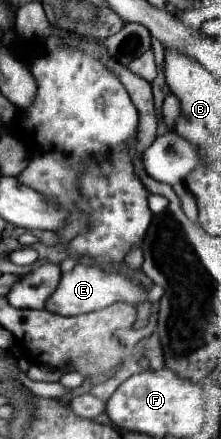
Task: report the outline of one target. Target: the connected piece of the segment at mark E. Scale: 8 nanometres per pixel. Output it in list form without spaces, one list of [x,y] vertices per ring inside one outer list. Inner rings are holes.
[[[76,265],[70,273],[62,275],[58,289],[52,293],[52,297],[46,303],[46,309],[52,313],[60,313],[60,315],[80,315],[80,313],[104,309],[116,301],[126,301],[126,303],[134,305],[134,303],[150,299],[152,303],[156,303],[156,301],[160,301],[162,295],[164,295],[162,287],[154,285],[150,291],[142,291],[140,287],[136,287],[128,277],[124,277],[118,271],[102,271],[100,267]]]

